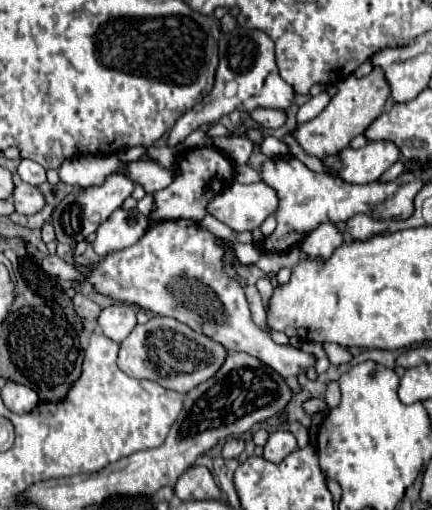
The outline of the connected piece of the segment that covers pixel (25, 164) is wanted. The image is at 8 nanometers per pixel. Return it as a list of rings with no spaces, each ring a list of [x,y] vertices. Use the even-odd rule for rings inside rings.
[[[21,159],[17,171],[19,171],[19,177],[29,185],[39,187],[41,183],[45,183],[45,169],[31,159]]]

